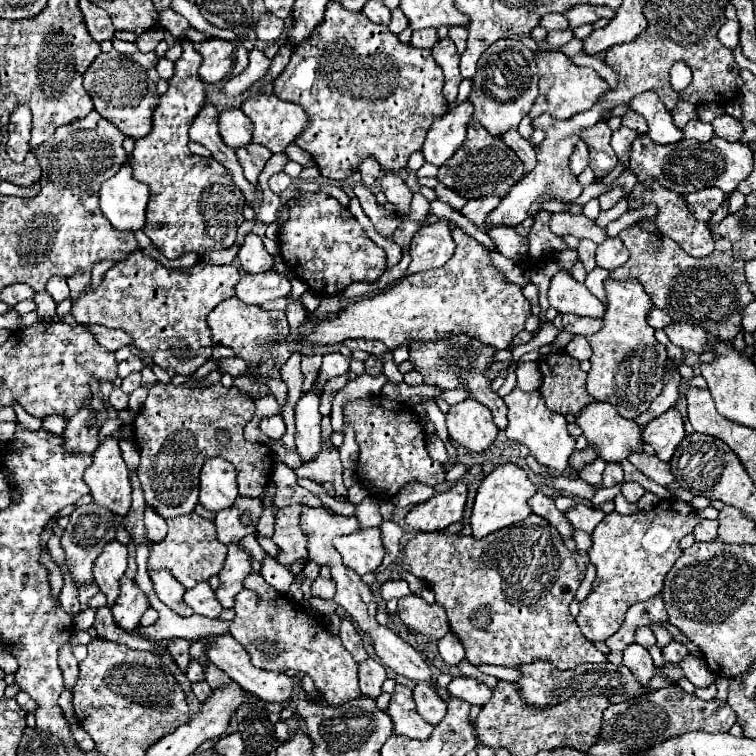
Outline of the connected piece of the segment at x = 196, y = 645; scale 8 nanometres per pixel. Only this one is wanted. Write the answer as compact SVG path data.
M195 640L193 644L191 644L191 648L189 648L189 656L191 656L191 662L193 660L197 660L203 668L207 668L207 664L209 664L209 658L207 658L207 654L205 654L205 640Z

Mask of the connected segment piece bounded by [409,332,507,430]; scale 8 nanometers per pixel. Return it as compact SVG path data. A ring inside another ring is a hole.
M459 332L459 334L445 334L443 338L433 340L433 342L411 340L411 346L409 346L409 362L415 366L415 370L419 374L423 374L423 380L429 386L437 386L439 390L455 390L455 388L467 390L469 392L469 398L485 404L493 412L493 420L495 420L497 428L499 430L505 430L505 424L507 424L507 406L505 406L503 398L499 398L499 394L495 390L491 390L491 380L487 378L487 370L495 364L495 360L493 360L495 352L497 352L497 348L493 348L489 344L483 344L479 338L475 338L471 334Z

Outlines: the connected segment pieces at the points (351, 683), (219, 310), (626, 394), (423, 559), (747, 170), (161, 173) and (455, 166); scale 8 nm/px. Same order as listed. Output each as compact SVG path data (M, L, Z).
M243 588L235 598L235 618L231 622L231 636L243 644L247 652L253 654L253 664L265 670L297 670L313 678L315 688L331 702L341 704L345 700L357 698L359 678L357 662L343 648L339 636L329 634L325 620L311 620L305 614L305 608L289 598L283 598L277 604L265 604L253 590Z
M229 298L221 302L207 318L211 328L211 338L215 344L227 346L235 352L235 356L249 360L249 374L235 376L235 386L251 398L261 398L269 394L269 386L261 382L261 378L281 378L281 366L289 360L289 324L285 312L271 310L265 312L259 306L241 304L237 298Z
M607 278L605 294L607 310L603 316L603 328L587 338L593 348L587 392L599 402L613 404L623 418L635 420L649 408L655 396L661 394L667 348L655 340L655 330L647 324L647 314L653 308L653 302L637 280Z
M529 514L525 520L481 540L459 532L419 532L403 546L403 556L395 564L391 580L401 580L403 572L413 572L435 592L435 602L445 608L453 634L461 640L467 660L475 666L495 664L517 668L519 664L547 660L559 670L573 670L585 662L607 662L607 656L597 652L569 614L569 602L583 582L585 570L585 558L579 552L569 552L559 532L547 520Z
M639 136L633 142L629 170L637 176L641 182L657 180L665 188L673 188L675 192L689 194L697 188L717 186L725 194L731 194L741 180L745 180L753 172L753 152L743 142L729 144L721 138L711 138L709 142L697 142L697 140L681 140L671 146L659 146L649 140L649 136Z
M183 38L181 46L183 54L175 62L175 74L169 78L169 88L153 112L151 132L135 140L135 150L131 152L133 176L151 188L143 232L167 258L177 258L187 252L205 254L231 248L237 228L243 222L245 206L245 198L233 184L229 170L213 158L191 154L187 148L187 132L205 106L207 90L197 74L201 56L195 50L195 42Z
M475 118L467 124L467 138L461 148L439 168L437 180L459 196L471 200L481 196L507 196L511 186L523 176L523 166L519 156L497 136L491 136Z

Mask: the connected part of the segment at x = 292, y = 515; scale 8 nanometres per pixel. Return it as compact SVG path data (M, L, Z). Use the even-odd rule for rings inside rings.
M287 506L281 508L275 514L275 534L273 542L279 546L281 554L277 556L277 562L283 566L289 566L291 562L299 558L307 558L305 550L305 534L299 528L299 516L301 516L301 506Z

